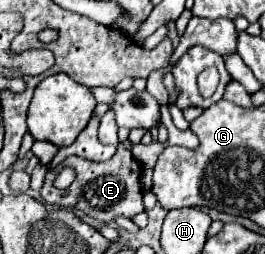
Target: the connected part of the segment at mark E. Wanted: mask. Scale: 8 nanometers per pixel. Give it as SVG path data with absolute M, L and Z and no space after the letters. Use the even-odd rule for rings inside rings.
M118 144L118 150L116 154L106 160L106 162L90 162L90 160L84 160L80 156L68 156L60 166L56 168L50 168L46 172L46 178L44 178L44 186L40 188L40 196L48 202L48 204L54 204L54 206L60 206L60 208L74 208L98 222L112 222L116 216L126 216L126 218L132 218L134 214L140 214L144 212L144 204L142 204L142 190L140 190L140 174L142 174L142 168L140 164L132 158L130 150L122 144ZM64 166L74 166L78 170L78 176L76 180L72 182L72 186L68 190L58 190L52 186L56 174L64 168Z

